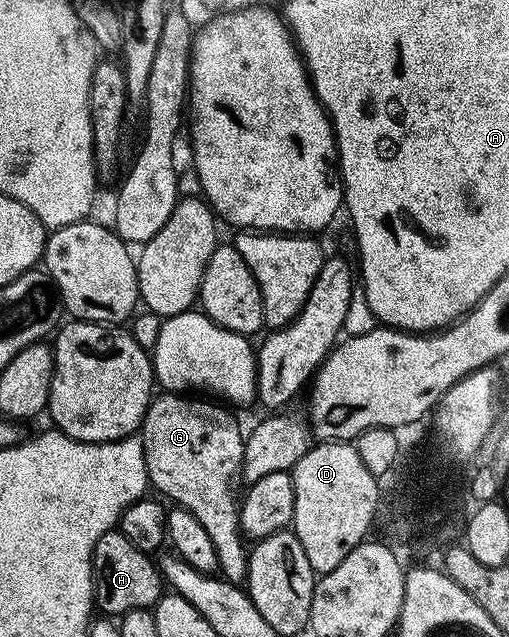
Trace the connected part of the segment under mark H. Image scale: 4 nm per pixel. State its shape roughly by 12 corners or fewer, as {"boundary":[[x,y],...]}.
{"boundary":[[121,530],[93,555],[97,605],[105,616],[161,600],[153,558]]}

